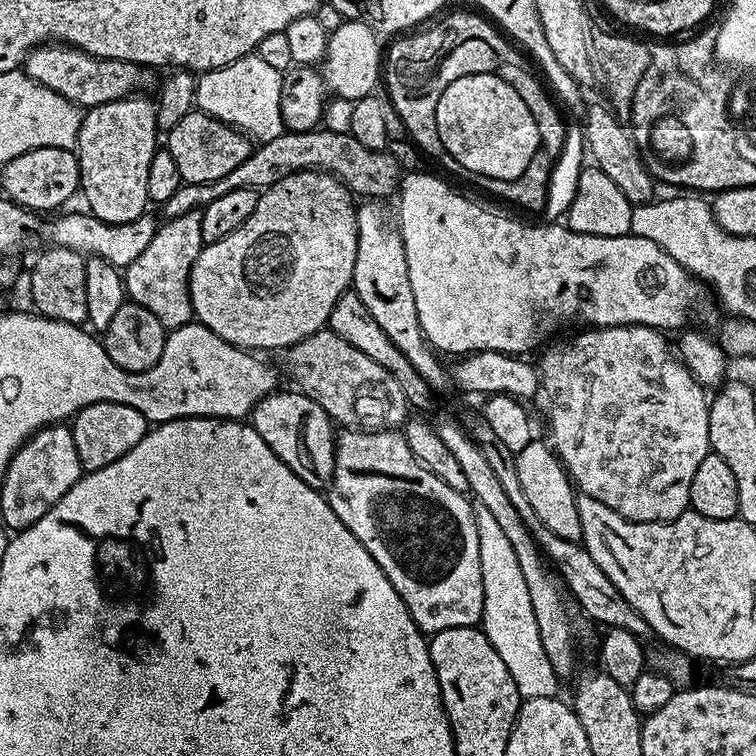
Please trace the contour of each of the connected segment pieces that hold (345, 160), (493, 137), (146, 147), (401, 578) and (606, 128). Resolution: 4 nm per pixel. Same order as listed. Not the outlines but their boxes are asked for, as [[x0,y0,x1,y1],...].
[[162,126,402,220],[437,73,540,180],[75,94,158,224],[326,430,482,634],[582,103,654,205]]

